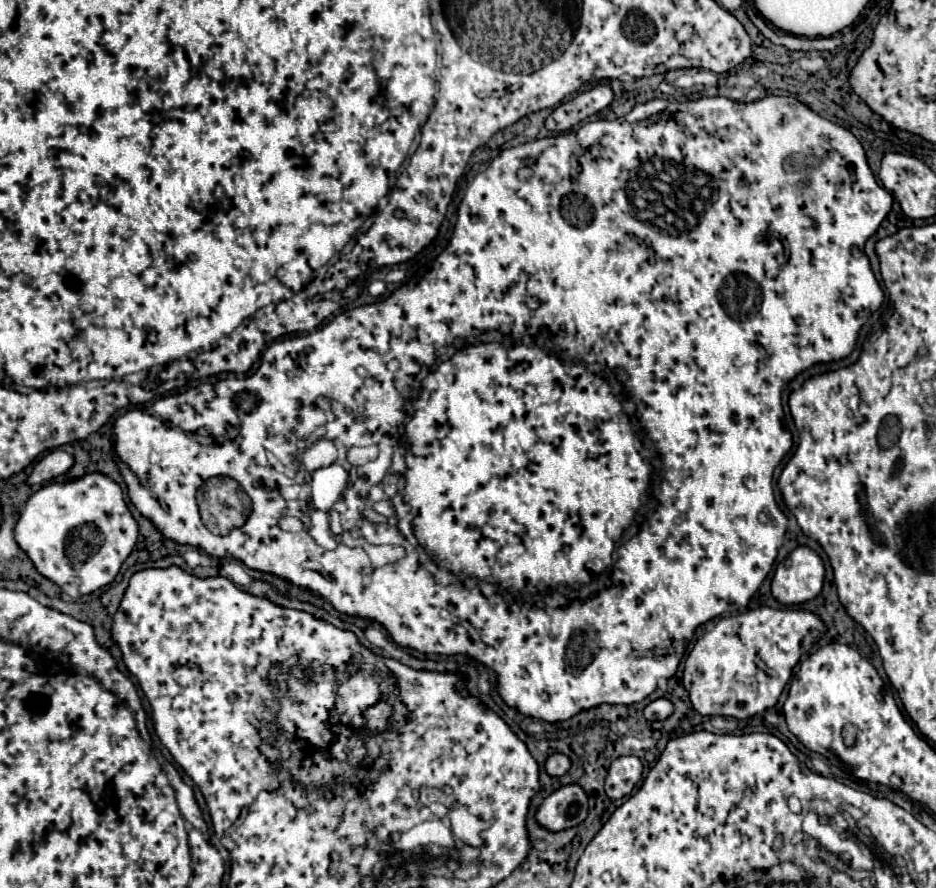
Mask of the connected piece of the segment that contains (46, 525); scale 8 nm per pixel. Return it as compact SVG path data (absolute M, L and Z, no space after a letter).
M89 473L75 481L51 483L33 493L25 505L15 527L15 541L29 555L35 569L57 585L77 585L81 595L89 595L109 585L121 571L123 561L129 557L137 543L137 523L131 517L127 503L123 499L121 487L101 473Z

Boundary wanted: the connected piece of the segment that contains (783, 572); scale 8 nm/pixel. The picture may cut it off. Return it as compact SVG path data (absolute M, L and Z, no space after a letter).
M797 547L783 563L777 565L771 581L771 593L785 605L799 605L821 593L823 579L823 559L809 547Z

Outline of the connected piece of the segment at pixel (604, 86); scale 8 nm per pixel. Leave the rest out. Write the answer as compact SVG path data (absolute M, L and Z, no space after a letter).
M607 81L581 91L577 97L573 97L571 101L561 103L545 121L549 131L567 131L571 127L575 127L577 123L585 121L589 115L595 115L599 111L603 111L605 107L609 107L609 103L613 101L613 89Z

